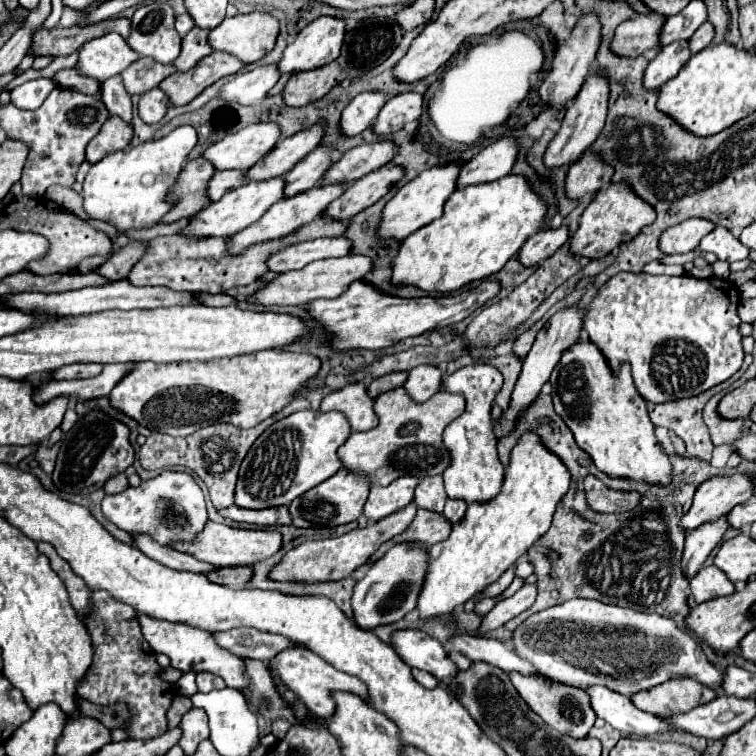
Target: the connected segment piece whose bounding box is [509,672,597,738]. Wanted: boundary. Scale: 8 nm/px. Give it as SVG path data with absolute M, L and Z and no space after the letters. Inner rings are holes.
M517 672L509 674L513 686L517 688L519 696L529 704L529 708L539 714L551 728L555 728L561 734L569 734L571 738L585 738L589 730L595 724L595 712L589 706L589 698L583 690L573 688L573 686L551 686L545 678L531 678L531 676L521 676Z

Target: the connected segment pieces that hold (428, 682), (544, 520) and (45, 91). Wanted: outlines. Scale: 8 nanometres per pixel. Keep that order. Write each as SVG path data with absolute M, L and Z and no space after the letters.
M413 668L411 674L413 674L413 678L415 678L421 686L425 686L425 688L435 688L435 686L437 686L437 680L435 680L431 674L427 674L425 670L417 670L417 668Z
M533 432L523 434L519 444L513 448L511 462L507 466L507 474L503 480L503 490L499 492L499 496L495 496L493 500L485 504L477 504L477 502L469 504L463 520L451 528L449 538L429 548L429 568L427 568L425 582L417 600L419 618L431 620L431 618L453 612L457 606L463 606L469 598L473 598L483 588L493 584L509 566L513 566L517 558L523 556L549 530L555 506L565 496L569 482L571 482L569 470L555 454L551 454L541 444L539 436L535 436Z
M37 78L37 80L25 82L11 92L11 104L21 110L35 110L43 104L43 100L49 96L53 88L55 84L49 78Z

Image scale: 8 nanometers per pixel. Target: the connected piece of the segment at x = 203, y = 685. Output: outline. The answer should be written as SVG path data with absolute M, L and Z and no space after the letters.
M199 672L197 674L197 686L199 686L199 692L211 692L215 688L225 688L225 682L221 676L215 676L209 672Z

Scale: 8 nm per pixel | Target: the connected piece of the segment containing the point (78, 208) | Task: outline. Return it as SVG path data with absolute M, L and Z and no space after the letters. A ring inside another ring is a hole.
M51 186L47 192L45 192L45 198L57 202L59 206L63 206L65 210L73 212L75 216L79 216L81 220L89 220L89 216L85 214L83 210L83 202L81 202L81 194L71 190L71 188L65 188L65 186Z

